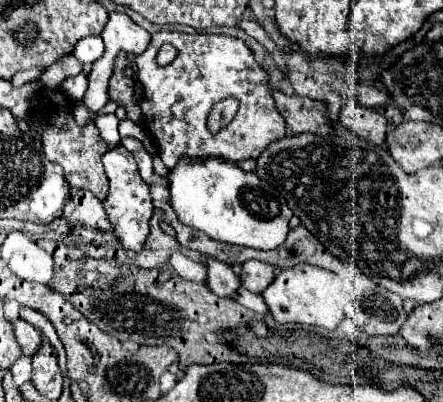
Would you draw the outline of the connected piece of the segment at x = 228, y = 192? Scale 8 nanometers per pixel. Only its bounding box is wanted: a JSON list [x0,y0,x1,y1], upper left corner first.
[168,156,292,250]

